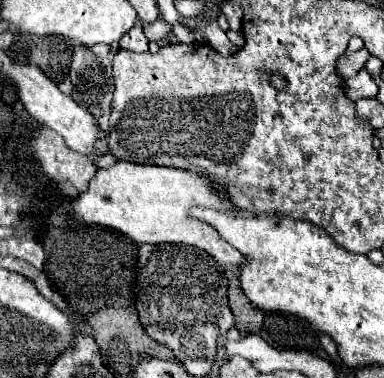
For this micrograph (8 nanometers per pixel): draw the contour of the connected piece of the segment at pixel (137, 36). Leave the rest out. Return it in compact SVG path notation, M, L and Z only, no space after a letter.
M136 22L136 24L120 38L120 48L132 50L132 52L146 52L146 50L148 50L148 38L144 36L140 22Z

